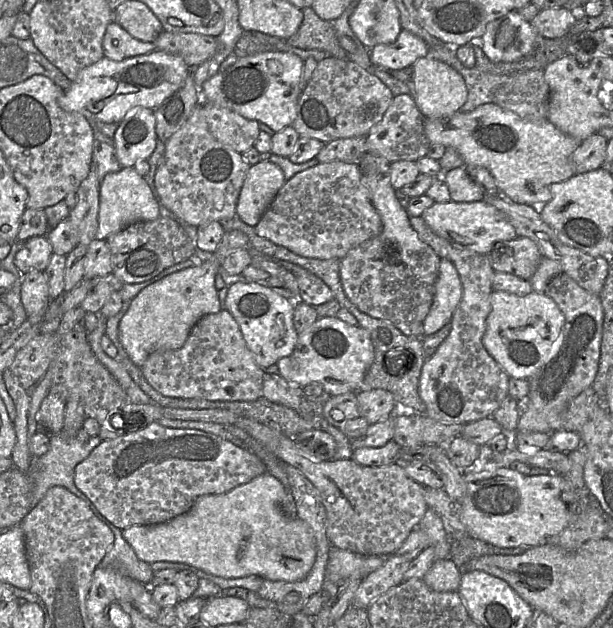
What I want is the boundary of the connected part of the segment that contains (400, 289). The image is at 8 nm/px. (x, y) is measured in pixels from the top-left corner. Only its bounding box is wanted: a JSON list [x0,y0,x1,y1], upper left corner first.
[340,152,441,338]

